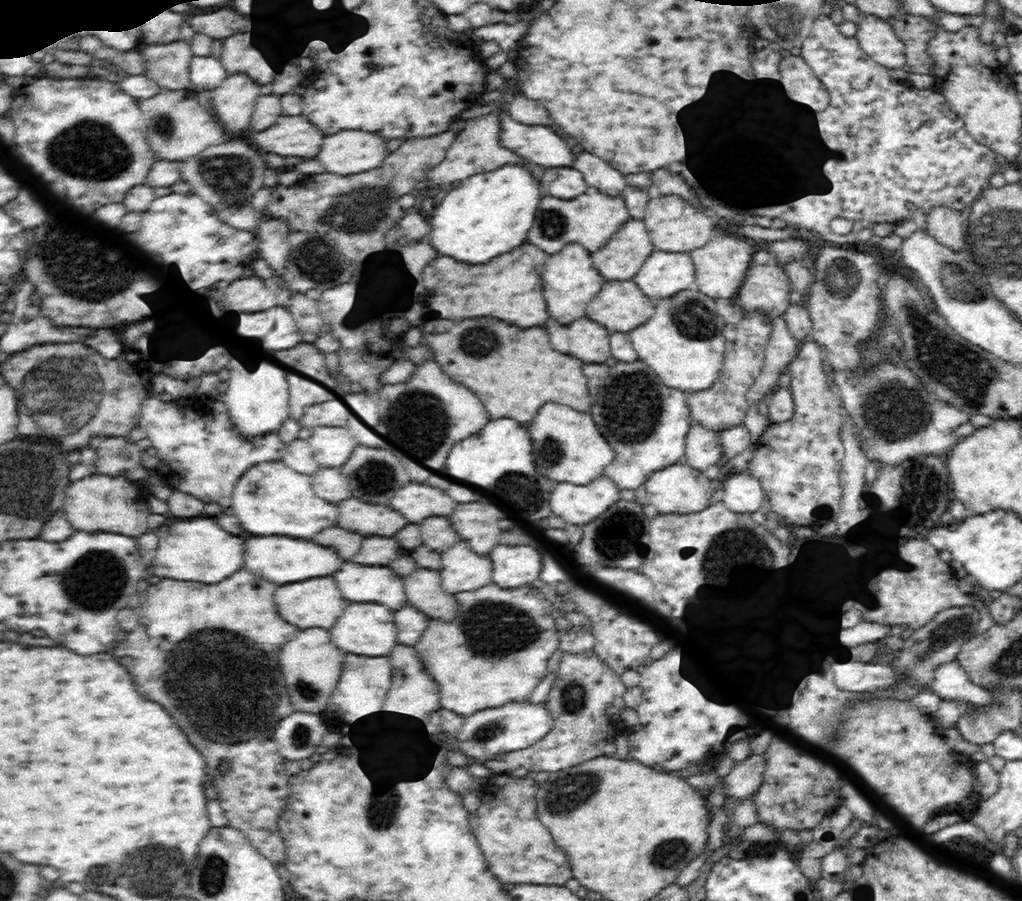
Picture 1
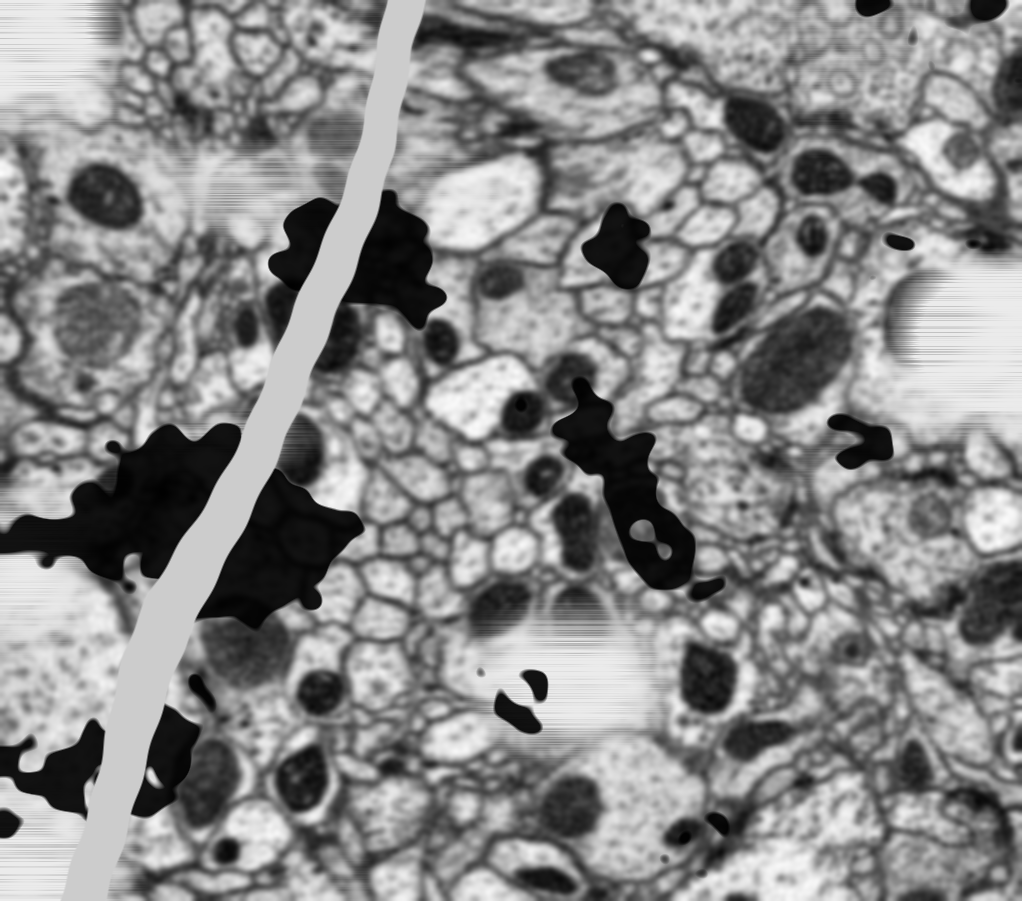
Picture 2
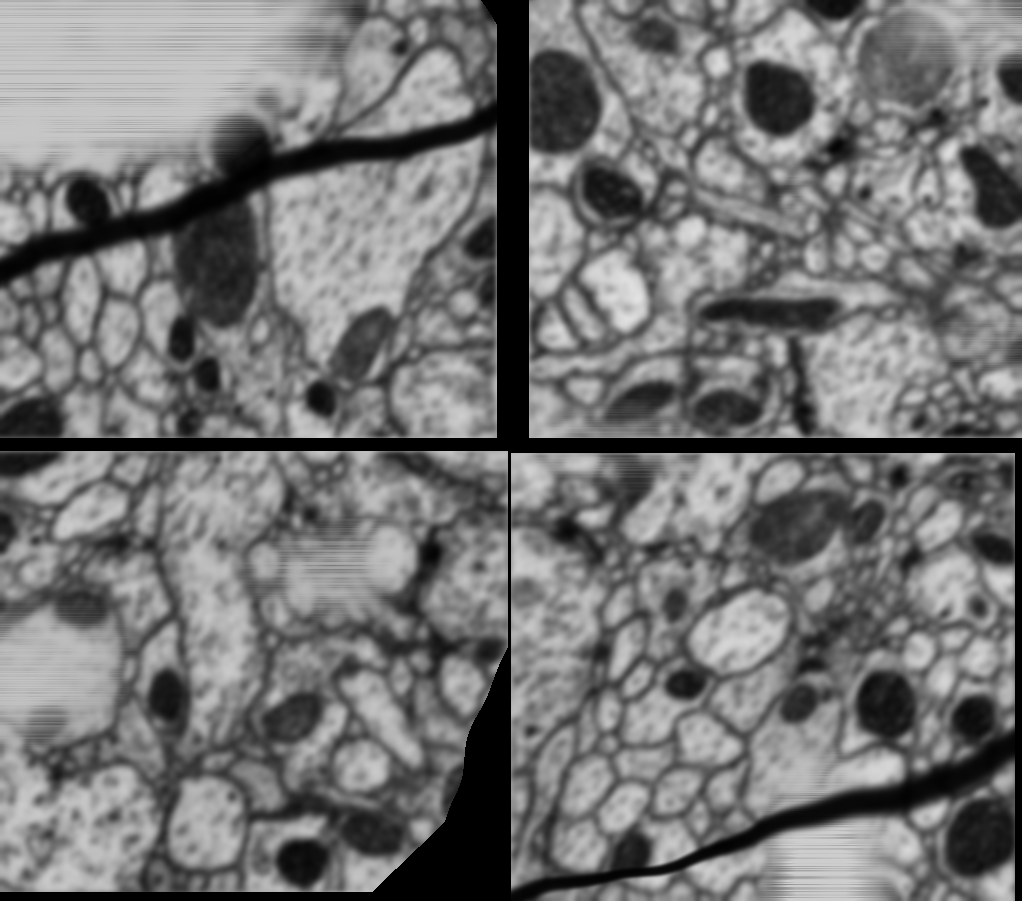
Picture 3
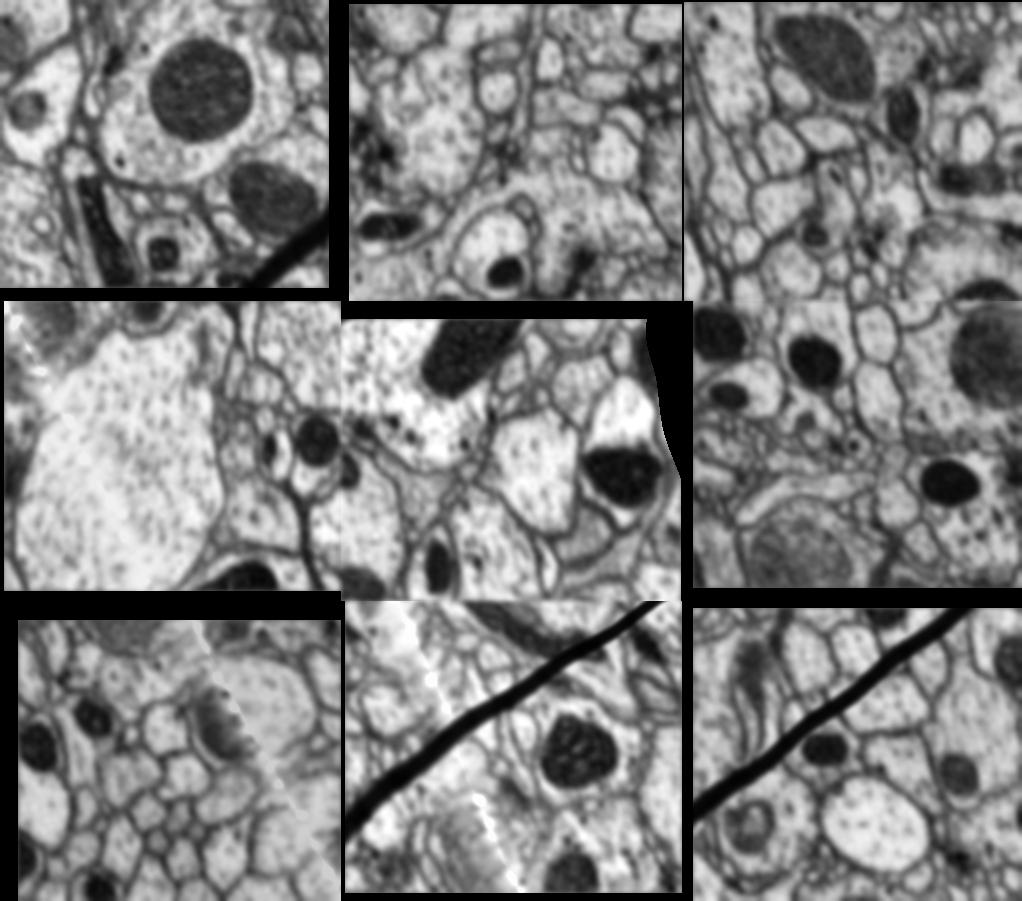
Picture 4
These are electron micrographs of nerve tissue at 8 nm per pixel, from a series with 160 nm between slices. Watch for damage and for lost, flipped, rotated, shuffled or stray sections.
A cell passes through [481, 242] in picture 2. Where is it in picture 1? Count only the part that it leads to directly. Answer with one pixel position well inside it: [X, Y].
[489, 215]

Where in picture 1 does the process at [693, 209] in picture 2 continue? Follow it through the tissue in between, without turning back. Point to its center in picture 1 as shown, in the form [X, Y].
[621, 259]

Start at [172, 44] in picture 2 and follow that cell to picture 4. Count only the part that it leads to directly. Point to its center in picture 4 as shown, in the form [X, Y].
[818, 238]

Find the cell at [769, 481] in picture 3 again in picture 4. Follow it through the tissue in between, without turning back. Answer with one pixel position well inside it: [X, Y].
[790, 87]

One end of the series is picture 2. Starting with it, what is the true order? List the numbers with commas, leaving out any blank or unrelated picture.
2, 4, 3, 1

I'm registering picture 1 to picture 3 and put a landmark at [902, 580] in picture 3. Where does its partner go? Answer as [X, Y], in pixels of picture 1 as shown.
[323, 345]

